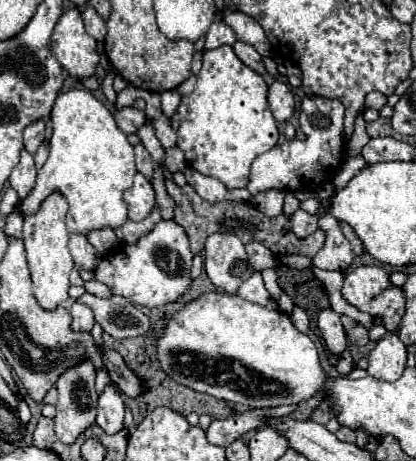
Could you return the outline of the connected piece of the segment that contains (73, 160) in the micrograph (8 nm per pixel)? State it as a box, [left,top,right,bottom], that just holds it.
[18,88,136,236]

